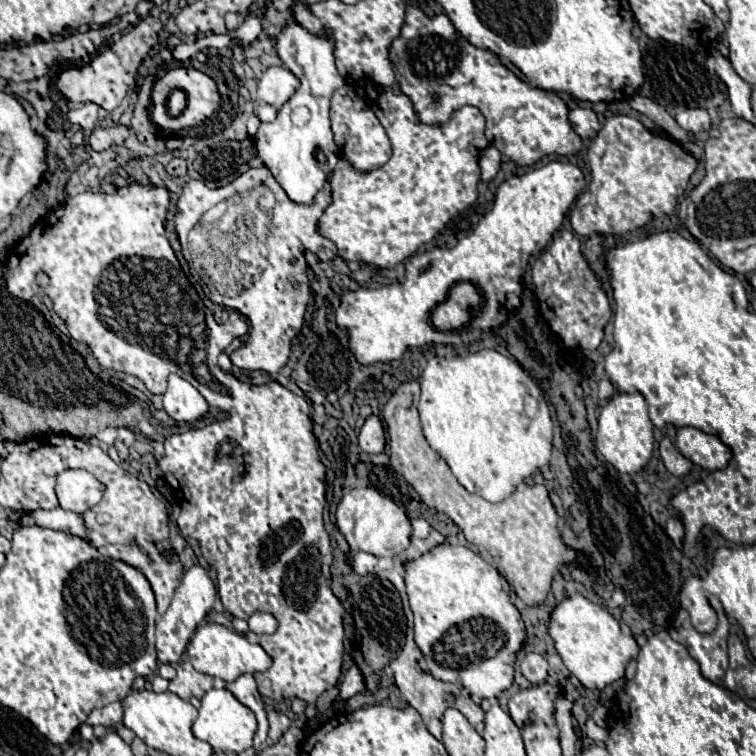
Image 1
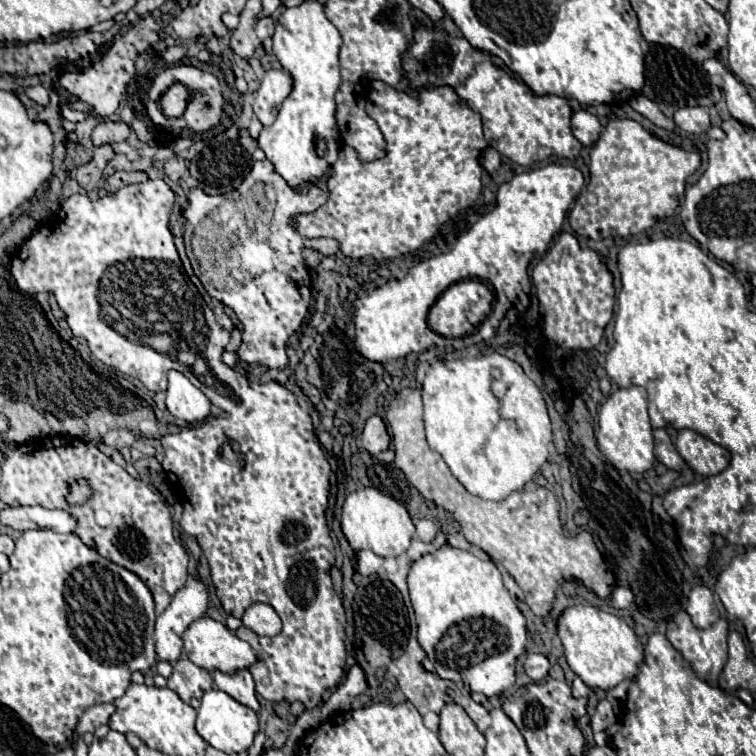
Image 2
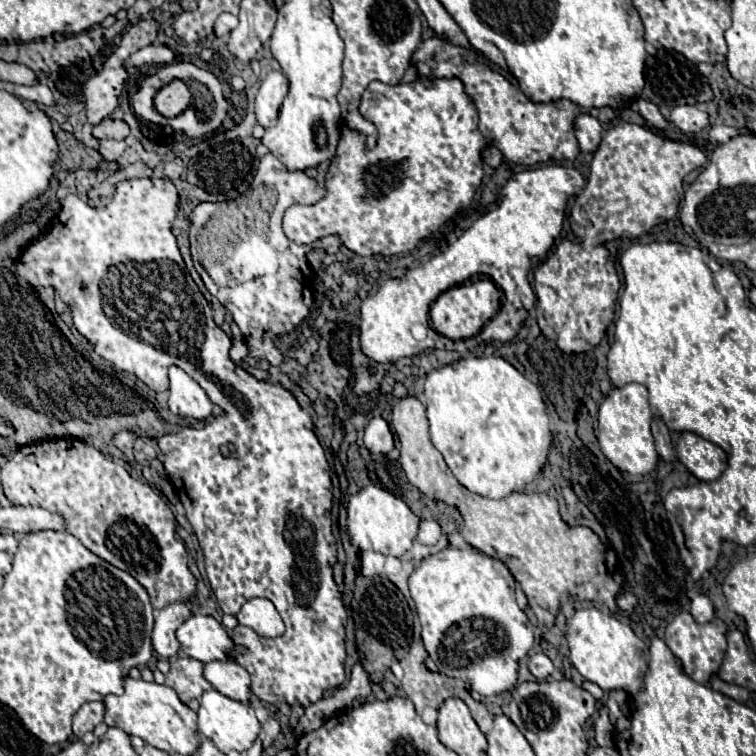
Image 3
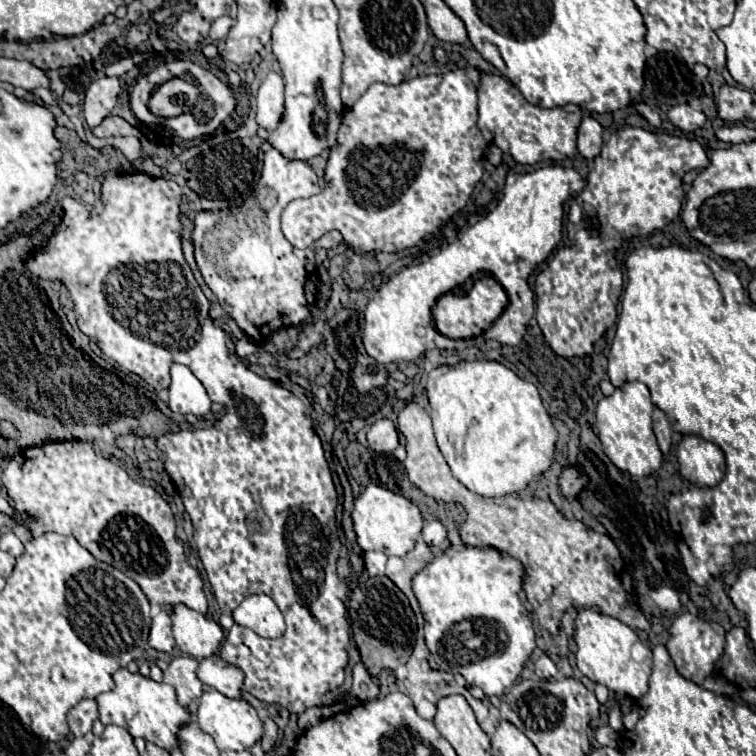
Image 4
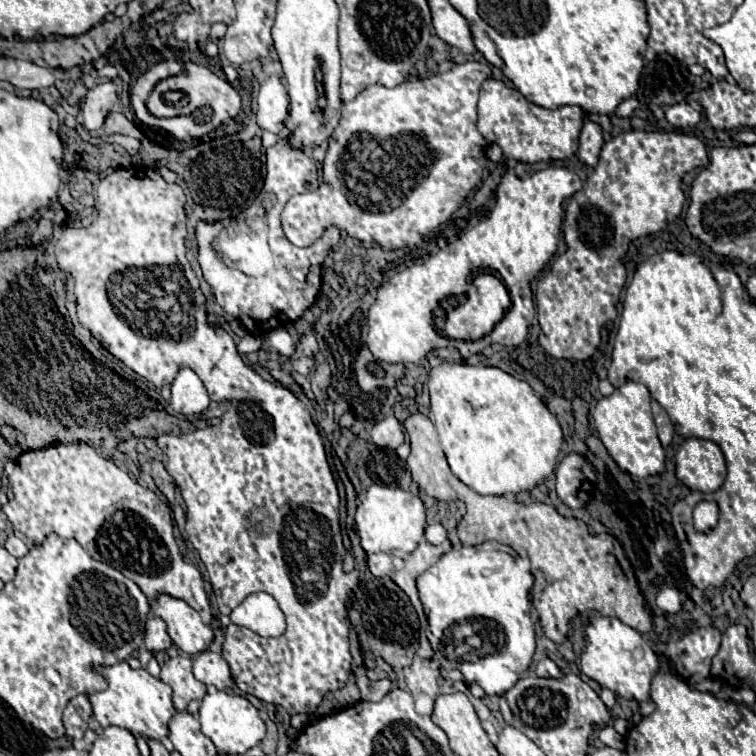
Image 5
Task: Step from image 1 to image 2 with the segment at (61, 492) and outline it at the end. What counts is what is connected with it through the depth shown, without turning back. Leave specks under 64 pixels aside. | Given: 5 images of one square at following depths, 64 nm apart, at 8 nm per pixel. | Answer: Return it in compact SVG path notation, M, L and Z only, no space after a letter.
M78 482L76 486L70 488L70 502L76 502L76 504L82 504L88 500L88 496L92 494L90 486L86 482Z

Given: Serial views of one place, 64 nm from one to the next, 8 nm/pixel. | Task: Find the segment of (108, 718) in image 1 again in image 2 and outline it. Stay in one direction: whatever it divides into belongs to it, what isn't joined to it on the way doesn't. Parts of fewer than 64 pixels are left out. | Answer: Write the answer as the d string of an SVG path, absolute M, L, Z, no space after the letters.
M94 704L92 708L86 708L76 724L76 734L84 736L86 732L94 732L102 724L108 724L112 712L114 712L112 704Z

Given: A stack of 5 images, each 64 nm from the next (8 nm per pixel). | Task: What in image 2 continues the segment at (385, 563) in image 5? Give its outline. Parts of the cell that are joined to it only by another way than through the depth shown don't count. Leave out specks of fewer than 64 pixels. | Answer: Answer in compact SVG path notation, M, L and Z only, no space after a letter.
M360 550L356 554L356 560L358 560L358 572L362 576L374 574L382 566L382 562L384 562L384 558L380 558L380 556L376 556L374 552L368 552L368 550Z

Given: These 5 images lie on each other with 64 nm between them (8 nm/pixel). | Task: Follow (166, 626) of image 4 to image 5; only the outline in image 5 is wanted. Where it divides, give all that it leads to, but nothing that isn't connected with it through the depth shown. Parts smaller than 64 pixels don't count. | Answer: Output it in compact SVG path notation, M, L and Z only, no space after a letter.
M148 618L146 630L144 630L144 646L148 652L156 654L160 650L168 650L172 646L172 640L166 632L166 624L160 618Z

